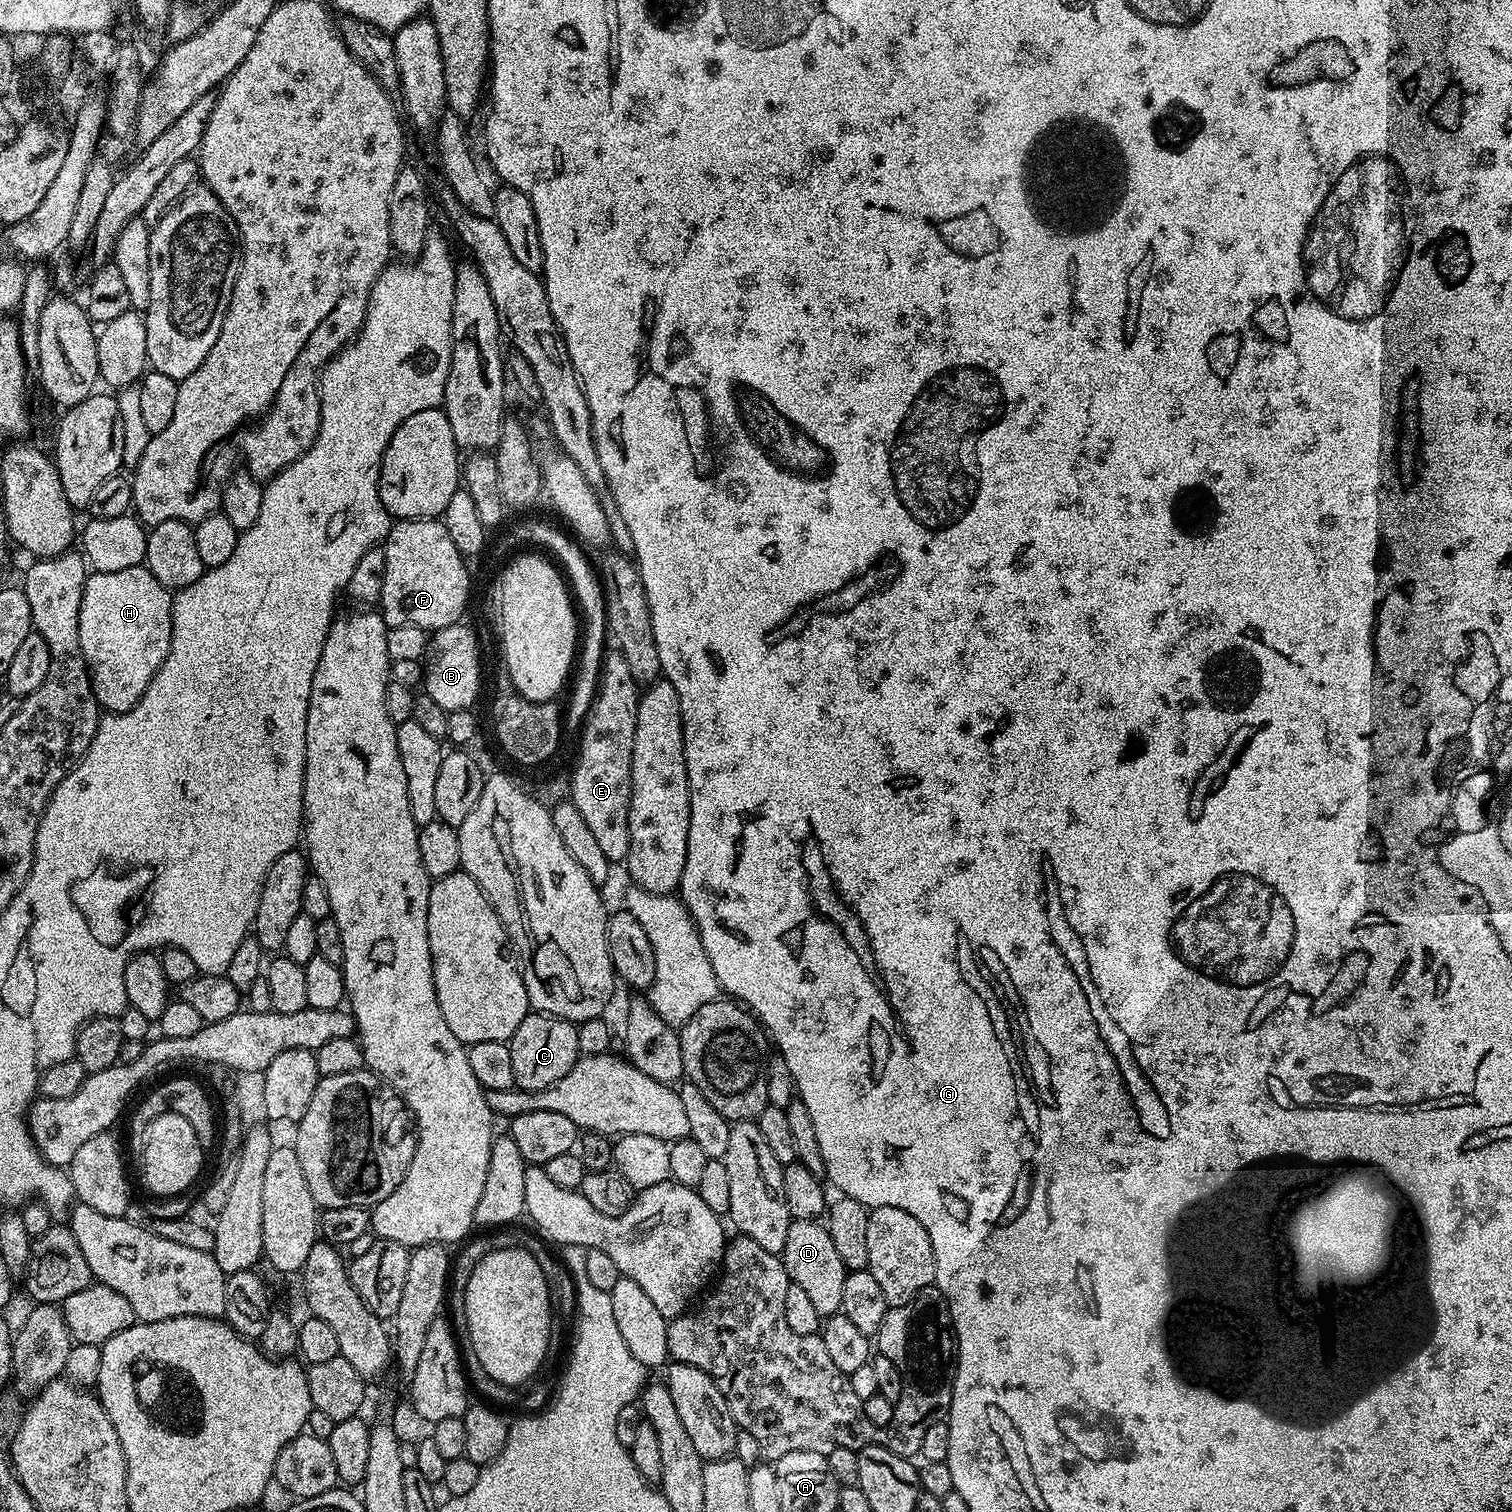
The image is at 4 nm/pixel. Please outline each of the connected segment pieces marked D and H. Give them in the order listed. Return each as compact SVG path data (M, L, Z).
M793 1219L786 1230L786 1244L782 1253L784 1269L788 1272L789 1281L798 1286L811 1299L822 1318L835 1316L842 1306L842 1282L846 1269L842 1258L838 1258L838 1249L830 1239L827 1227L819 1219Z
M146 566L131 568L130 570L114 570L113 572L92 572L86 578L84 589L82 590L82 610L78 614L78 642L82 642L82 654L88 667L88 678L92 681L92 689L96 695L96 703L100 705L105 713L128 712L142 698L146 686L154 678L154 674L166 662L166 654L170 650L170 638L172 637L172 598L173 593L150 574Z

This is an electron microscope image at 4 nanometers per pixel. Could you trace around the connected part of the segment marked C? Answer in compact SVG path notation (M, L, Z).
M535 1010L529 1011L528 1016L522 1018L522 1026L514 1030L506 1043L510 1050L510 1062L514 1066L516 1088L522 1091L536 1092L554 1086L581 1057L576 1024Z

